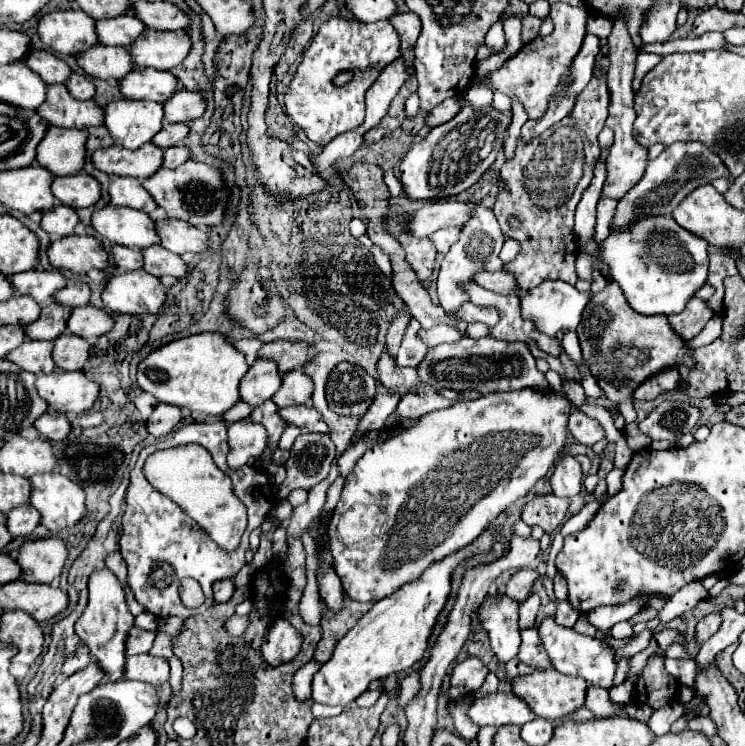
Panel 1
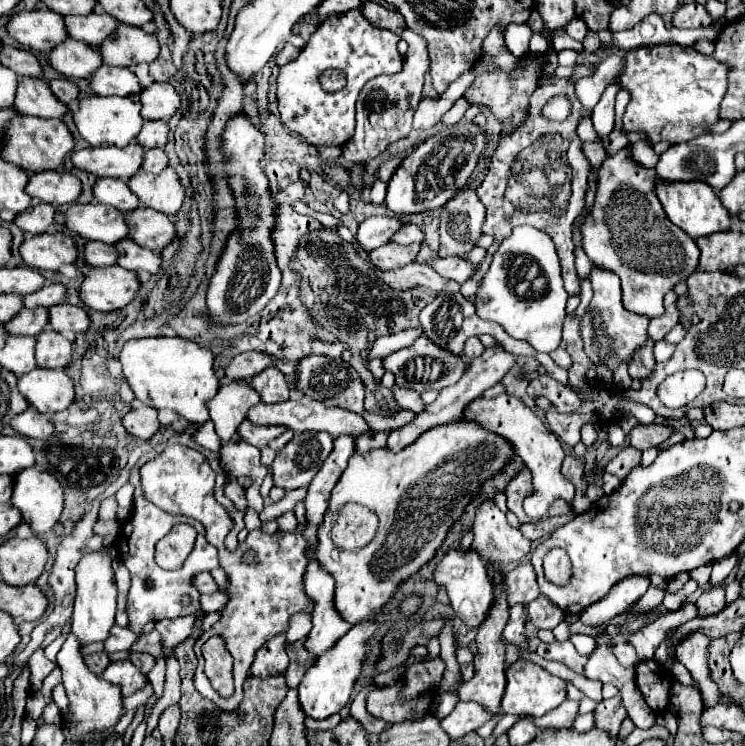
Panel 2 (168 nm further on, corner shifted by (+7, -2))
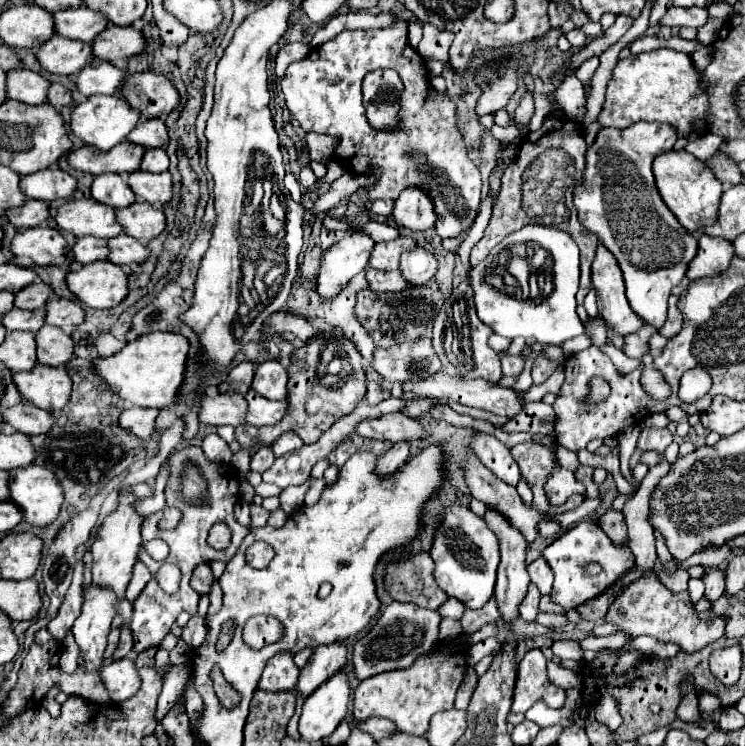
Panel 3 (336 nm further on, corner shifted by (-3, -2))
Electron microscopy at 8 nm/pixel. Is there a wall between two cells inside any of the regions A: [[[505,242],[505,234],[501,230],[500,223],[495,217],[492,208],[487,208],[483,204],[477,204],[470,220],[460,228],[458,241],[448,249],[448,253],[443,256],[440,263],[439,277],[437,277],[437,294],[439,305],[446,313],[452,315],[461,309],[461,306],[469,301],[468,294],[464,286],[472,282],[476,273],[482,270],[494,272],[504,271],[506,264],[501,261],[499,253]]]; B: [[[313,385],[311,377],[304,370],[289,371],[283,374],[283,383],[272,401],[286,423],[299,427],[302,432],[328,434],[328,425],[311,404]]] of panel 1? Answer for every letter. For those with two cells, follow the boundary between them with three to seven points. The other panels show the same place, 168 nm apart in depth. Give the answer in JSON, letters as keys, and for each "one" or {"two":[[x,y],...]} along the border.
{"A":"one","B":{"two":[[310,403],[294,405],[279,408]]}}

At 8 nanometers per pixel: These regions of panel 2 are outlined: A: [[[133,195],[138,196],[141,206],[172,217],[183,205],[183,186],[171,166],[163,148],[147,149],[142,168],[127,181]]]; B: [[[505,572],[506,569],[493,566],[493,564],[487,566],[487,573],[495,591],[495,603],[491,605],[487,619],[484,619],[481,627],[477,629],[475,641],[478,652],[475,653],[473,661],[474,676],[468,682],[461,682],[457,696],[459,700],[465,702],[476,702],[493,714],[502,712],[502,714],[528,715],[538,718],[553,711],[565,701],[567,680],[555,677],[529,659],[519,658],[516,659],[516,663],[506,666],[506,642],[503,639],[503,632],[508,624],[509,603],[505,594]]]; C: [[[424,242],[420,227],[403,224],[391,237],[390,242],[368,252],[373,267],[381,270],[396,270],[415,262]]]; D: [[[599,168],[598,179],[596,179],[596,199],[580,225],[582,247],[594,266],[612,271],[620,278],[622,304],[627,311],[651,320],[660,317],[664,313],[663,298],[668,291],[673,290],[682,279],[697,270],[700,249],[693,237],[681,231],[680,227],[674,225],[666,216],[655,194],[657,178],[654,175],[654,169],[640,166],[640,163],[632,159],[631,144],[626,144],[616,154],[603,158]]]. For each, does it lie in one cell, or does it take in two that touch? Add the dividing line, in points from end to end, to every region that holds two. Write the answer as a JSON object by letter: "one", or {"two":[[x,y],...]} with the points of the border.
{"A":{"two":[[168,166],[156,174],[141,170]]},"B":{"two":[[507,667],[504,671],[506,684],[500,701],[501,711]]},"C":{"two":[[390,242],[409,244],[415,241],[420,244]]},"D":"one"}

